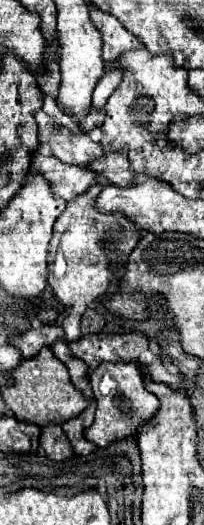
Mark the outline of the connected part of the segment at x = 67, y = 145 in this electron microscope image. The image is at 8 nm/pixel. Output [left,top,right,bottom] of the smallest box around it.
[36,109,104,167]

